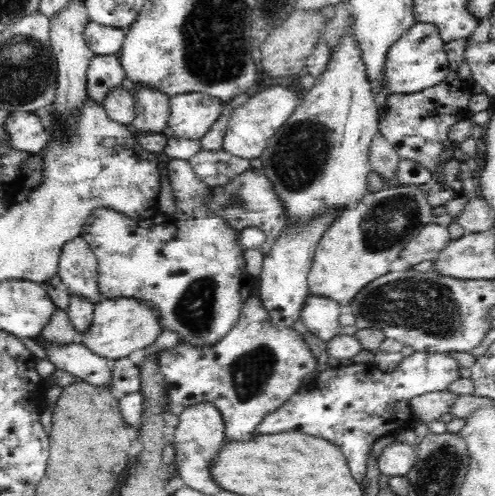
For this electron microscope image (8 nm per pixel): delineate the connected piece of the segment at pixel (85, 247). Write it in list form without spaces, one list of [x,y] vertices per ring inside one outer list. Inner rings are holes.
[[[82,235],[64,244],[57,274],[62,279],[61,288],[69,295],[79,295],[96,304],[103,297],[98,289],[97,258]]]

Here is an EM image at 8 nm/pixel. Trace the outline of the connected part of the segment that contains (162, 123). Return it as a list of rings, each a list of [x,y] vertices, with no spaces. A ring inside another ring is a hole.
[[[142,84],[134,85],[133,95],[135,119],[131,122],[130,128],[136,134],[162,133],[162,130],[168,126],[171,96]]]

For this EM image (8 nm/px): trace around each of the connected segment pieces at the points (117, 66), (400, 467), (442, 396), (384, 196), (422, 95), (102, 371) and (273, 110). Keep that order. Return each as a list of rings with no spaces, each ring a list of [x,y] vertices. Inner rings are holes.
[[[119,54],[94,55],[90,59],[90,65],[87,72],[87,96],[90,99],[102,103],[104,97],[116,86],[121,86],[125,79],[125,73],[120,63]]]
[[[394,441],[386,446],[377,458],[381,474],[406,476],[414,466],[419,451],[412,445]]]
[[[446,389],[415,396],[409,403],[414,417],[418,417],[422,422],[430,422],[448,413],[457,396],[455,392]]]
[[[396,185],[368,193],[357,202],[357,205],[340,212],[317,244],[307,279],[308,295],[330,298],[340,306],[349,305],[364,286],[390,272],[390,264],[399,257],[405,244],[416,238],[423,226],[434,221],[432,209],[427,194],[420,190],[418,185]]]
[[[454,40],[446,43],[445,46],[448,63],[450,63],[450,72],[446,79],[422,92],[388,95],[379,119],[381,134],[391,146],[394,146],[400,158],[420,163],[430,171],[431,175],[437,176],[436,182],[441,181],[445,173],[443,172],[445,163],[440,162],[439,158],[441,153],[448,148],[453,150],[450,137],[448,137],[449,128],[460,120],[468,118],[470,115],[468,103],[475,91],[472,84],[462,80],[458,74],[458,67],[466,62],[468,42]]]
[[[38,335],[35,341],[46,351],[47,360],[57,369],[70,372],[77,380],[88,381],[98,387],[110,387],[112,362],[88,350],[78,342],[54,344]]]
[[[270,86],[250,100],[246,100],[242,106],[235,108],[229,118],[229,125],[224,136],[225,152],[246,159],[258,158],[265,152],[268,142],[275,132],[288,120],[288,117],[298,106],[300,98],[291,88],[284,86]]]

